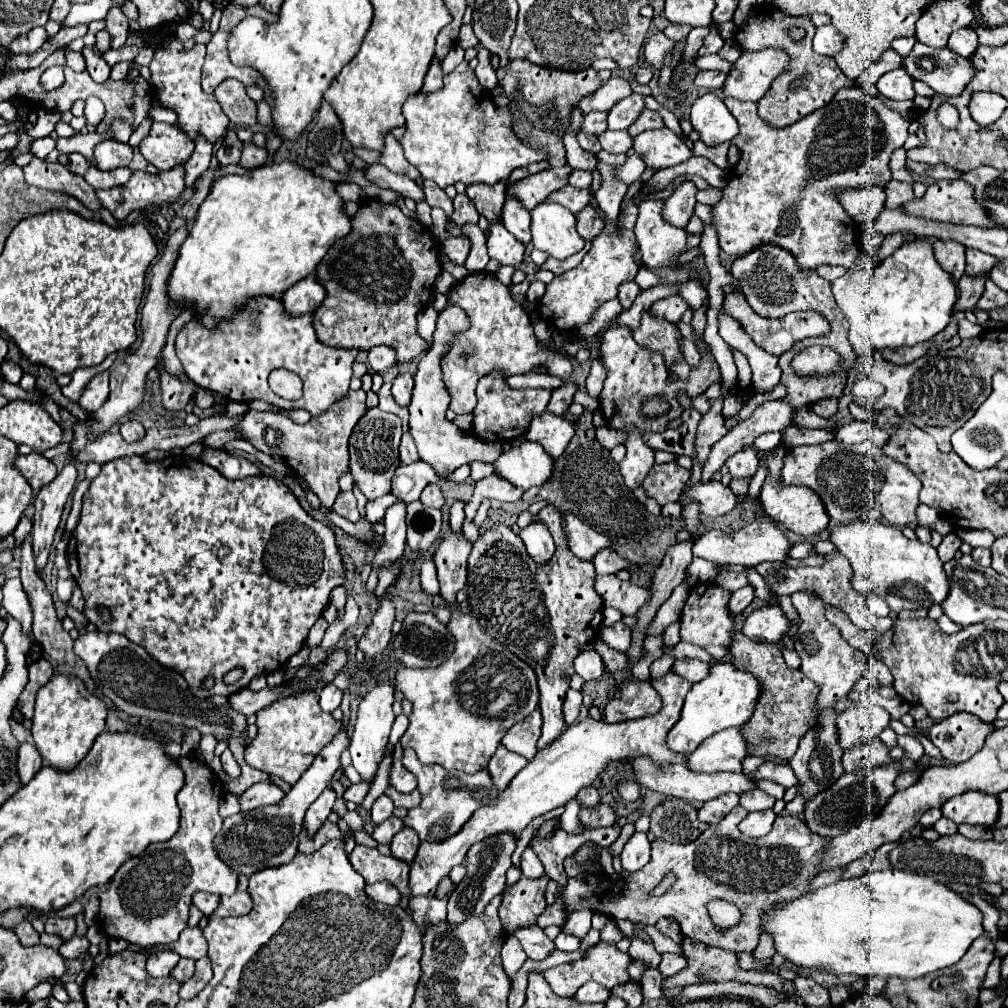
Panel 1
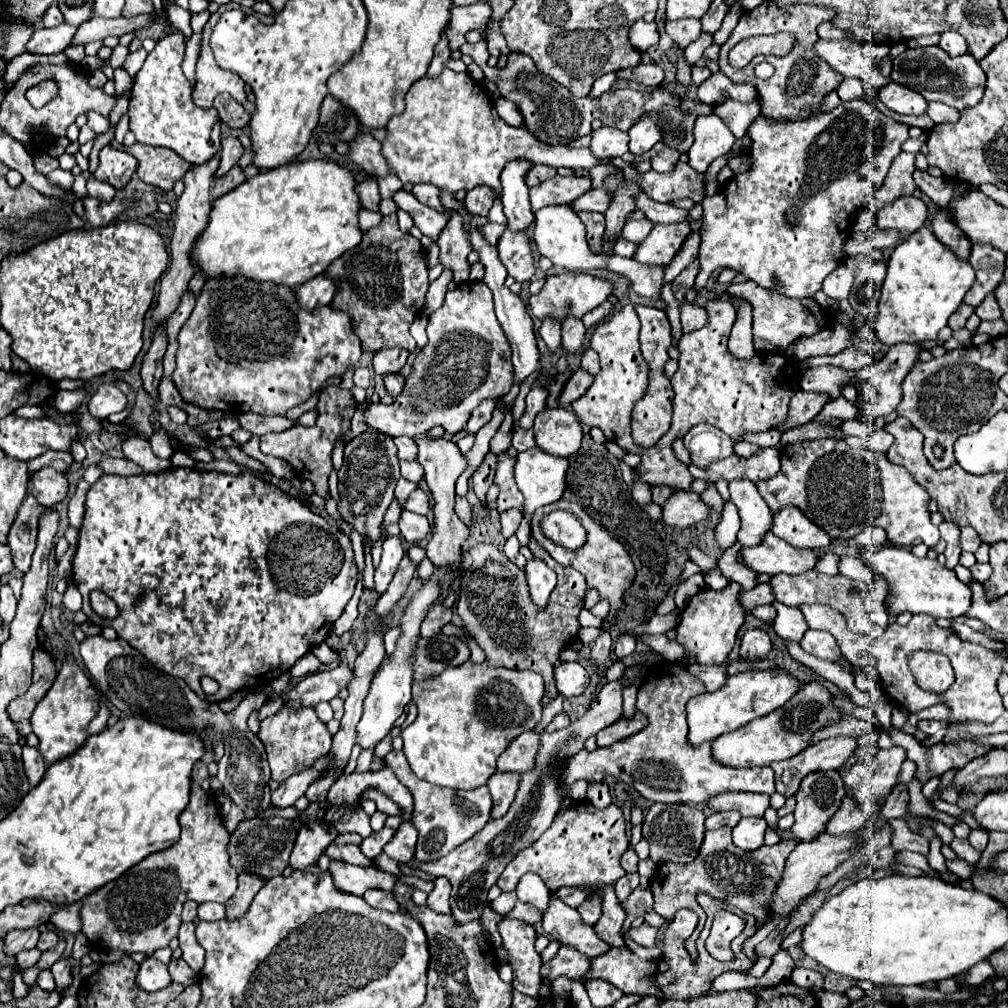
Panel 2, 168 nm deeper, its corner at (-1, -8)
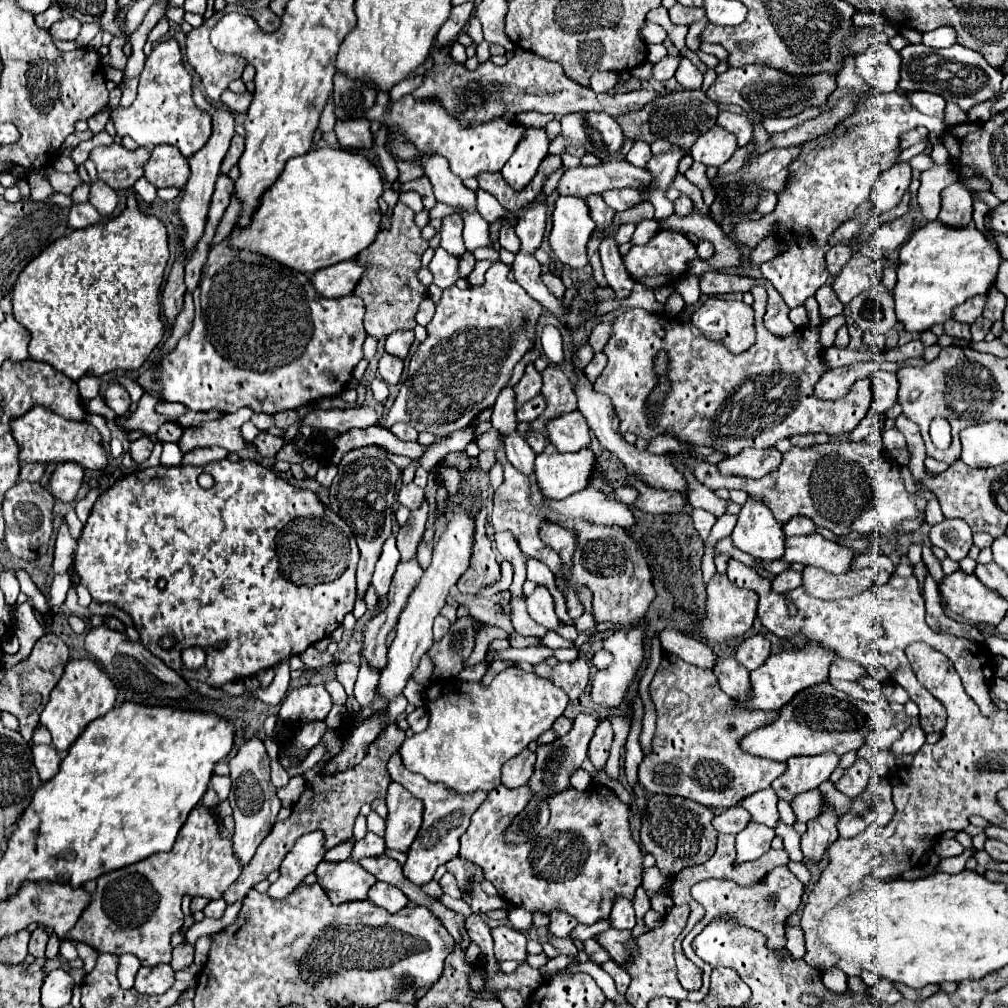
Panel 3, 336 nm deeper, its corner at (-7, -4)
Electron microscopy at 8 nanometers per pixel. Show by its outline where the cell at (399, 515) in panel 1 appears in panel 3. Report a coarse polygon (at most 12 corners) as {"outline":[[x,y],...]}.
{"outline":[[397,540],[383,544],[373,582],[379,596],[389,592],[395,568],[401,562]]}

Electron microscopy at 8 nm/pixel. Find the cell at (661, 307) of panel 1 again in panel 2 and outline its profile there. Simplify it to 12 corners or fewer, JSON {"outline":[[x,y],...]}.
{"outline":[[699,304],[681,306],[683,332],[707,324],[707,310]]}

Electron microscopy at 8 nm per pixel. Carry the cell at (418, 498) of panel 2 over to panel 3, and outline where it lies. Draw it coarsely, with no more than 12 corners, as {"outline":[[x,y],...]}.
{"outline":[[417,484],[399,490],[399,502],[409,510],[421,508],[425,490]]}

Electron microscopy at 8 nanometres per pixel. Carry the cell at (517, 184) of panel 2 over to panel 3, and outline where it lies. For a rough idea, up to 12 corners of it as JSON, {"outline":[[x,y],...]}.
{"outline":[[527,128],[501,170],[513,190],[523,190],[547,156],[545,130]]}

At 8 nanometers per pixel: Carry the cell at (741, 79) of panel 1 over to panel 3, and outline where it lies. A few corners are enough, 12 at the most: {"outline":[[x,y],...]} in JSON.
{"outline":[[719,112],[717,124],[737,136],[745,146],[753,138],[747,116]]}

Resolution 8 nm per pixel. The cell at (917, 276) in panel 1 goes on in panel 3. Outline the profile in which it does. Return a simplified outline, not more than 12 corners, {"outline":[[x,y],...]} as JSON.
{"outline":[[971,222],[917,228],[899,250],[905,332],[943,324],[995,282],[1001,254]]}

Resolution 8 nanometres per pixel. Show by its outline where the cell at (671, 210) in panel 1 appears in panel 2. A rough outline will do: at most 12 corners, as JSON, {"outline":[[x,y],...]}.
{"outline":[[687,222],[657,224],[633,260],[667,266],[689,236]]}

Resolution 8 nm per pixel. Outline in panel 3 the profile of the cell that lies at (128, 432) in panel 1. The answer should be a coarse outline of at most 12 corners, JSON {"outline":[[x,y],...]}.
{"outline":[[141,436],[129,446],[135,462],[145,462],[151,456],[153,442]]}

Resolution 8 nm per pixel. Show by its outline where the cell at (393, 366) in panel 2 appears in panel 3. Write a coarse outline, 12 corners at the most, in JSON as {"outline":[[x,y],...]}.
{"outline":[[413,330],[393,332],[385,352],[405,360],[415,340]]}

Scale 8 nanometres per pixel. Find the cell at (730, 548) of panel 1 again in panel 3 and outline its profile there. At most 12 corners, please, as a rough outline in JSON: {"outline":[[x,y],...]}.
{"outline":[[821,534],[785,540],[783,562],[849,570],[853,550]]}

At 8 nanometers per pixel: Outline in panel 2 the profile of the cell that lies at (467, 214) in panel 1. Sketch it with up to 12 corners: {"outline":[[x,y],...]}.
{"outline":[[459,216],[441,232],[439,262],[455,284],[469,280],[471,246]]}

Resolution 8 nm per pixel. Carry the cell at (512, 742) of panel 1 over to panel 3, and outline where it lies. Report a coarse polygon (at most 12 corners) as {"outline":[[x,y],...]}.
{"outline":[[525,748],[501,768],[507,788],[527,786],[535,752]]}

